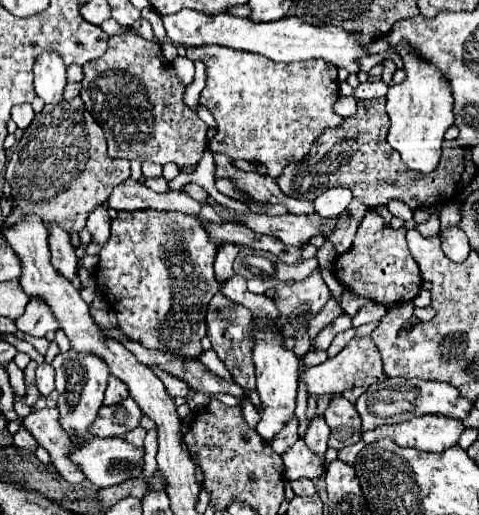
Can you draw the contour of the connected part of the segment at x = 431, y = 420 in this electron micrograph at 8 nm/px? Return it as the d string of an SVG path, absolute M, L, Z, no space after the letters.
M411 417L397 425L379 425L363 433L365 443L389 437L401 447L415 447L421 451L443 451L457 445L463 423L451 417Z

